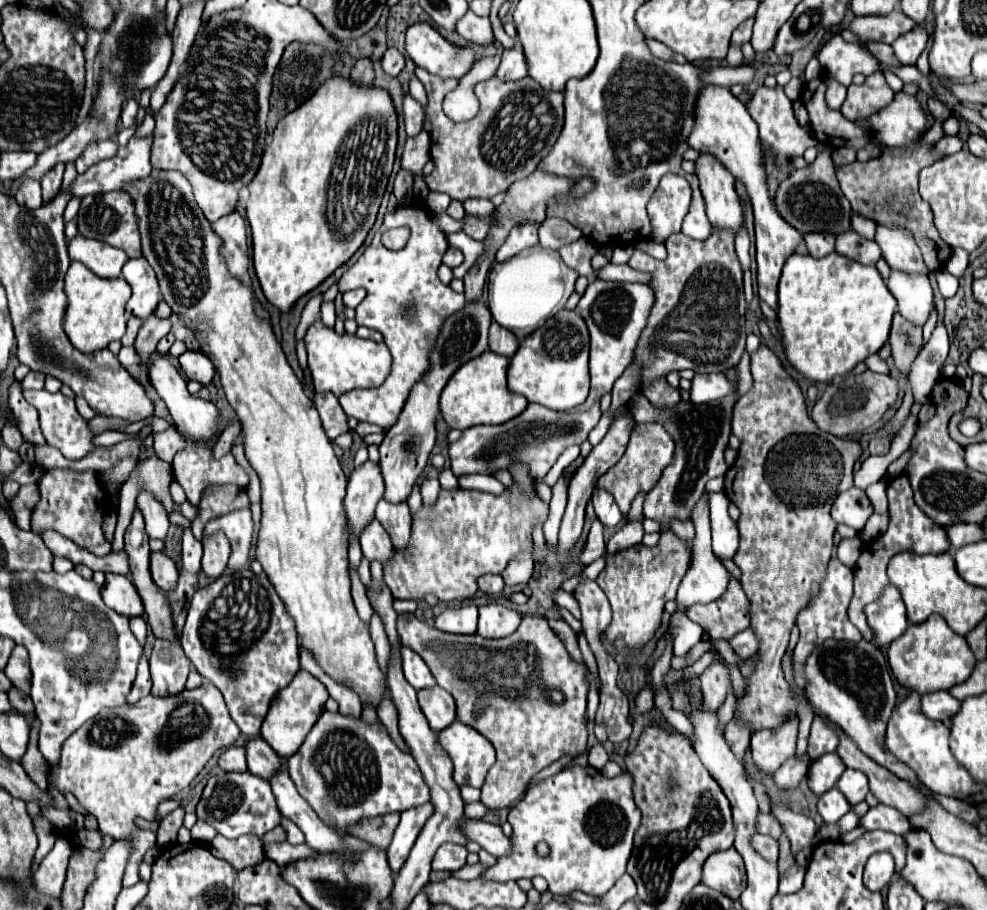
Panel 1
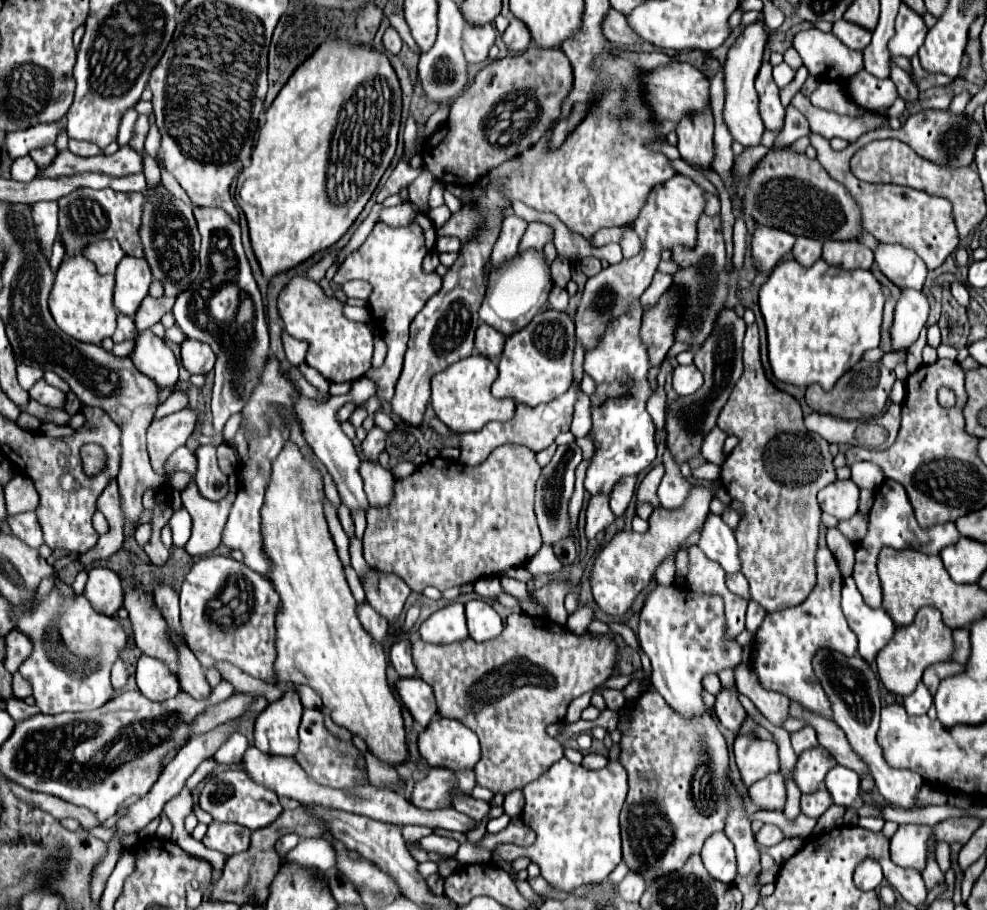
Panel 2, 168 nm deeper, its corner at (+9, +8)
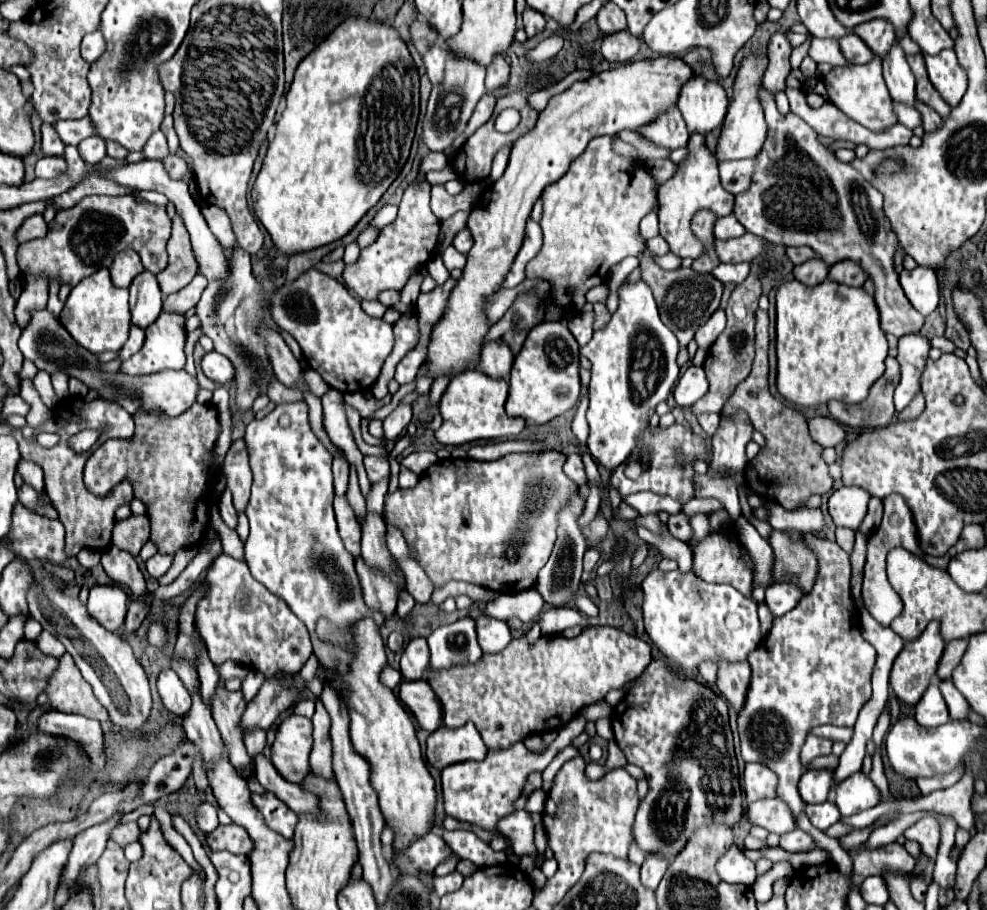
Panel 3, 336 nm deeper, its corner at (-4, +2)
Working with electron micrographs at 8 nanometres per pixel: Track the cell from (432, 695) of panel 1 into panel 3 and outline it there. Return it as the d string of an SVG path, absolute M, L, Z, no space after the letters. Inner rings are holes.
M427 680L403 682L399 688L399 698L407 704L423 730L435 732L443 724L441 704Z

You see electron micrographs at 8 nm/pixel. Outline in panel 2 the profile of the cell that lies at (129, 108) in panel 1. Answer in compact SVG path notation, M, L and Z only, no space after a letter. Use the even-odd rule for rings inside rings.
M130 110L126 112L126 116L122 118L122 124L120 124L120 132L118 132L118 144L120 146L126 146L132 136L134 136L134 126L136 126L136 120L138 120L138 112L136 110Z

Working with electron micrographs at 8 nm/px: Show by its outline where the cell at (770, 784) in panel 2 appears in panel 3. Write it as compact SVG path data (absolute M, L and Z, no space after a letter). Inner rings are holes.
M779 796L763 798L749 804L747 816L755 826L763 826L765 830L775 834L785 834L795 828L795 818L787 802L783 802Z

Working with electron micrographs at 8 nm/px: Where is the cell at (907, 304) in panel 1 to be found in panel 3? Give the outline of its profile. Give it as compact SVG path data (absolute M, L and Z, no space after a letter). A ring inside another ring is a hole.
M905 334L899 338L897 360L901 364L901 382L895 388L895 408L901 412L919 390L919 374L929 356L929 340L921 334Z

